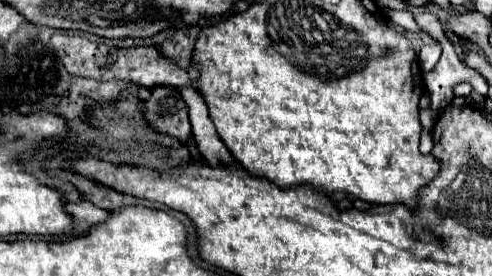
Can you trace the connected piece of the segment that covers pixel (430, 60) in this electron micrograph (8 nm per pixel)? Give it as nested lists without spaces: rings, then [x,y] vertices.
[[[423,45],[421,47],[421,53],[419,53],[419,65],[421,65],[421,71],[423,73],[429,73],[435,65],[437,65],[437,61],[439,61],[439,57],[441,57],[441,47],[439,45]]]

